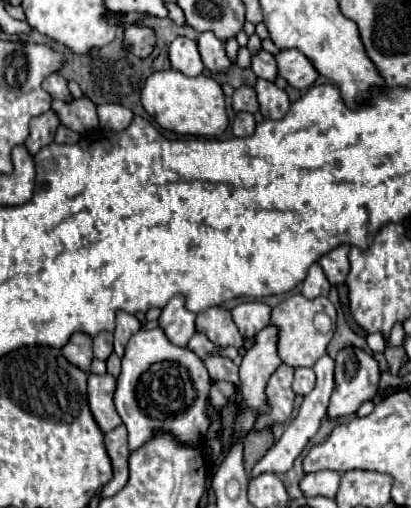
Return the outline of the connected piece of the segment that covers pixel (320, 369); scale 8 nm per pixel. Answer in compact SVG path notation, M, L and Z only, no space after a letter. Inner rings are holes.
M323 355L323 357L315 363L315 367L313 367L313 371L315 371L315 375L317 375L317 385L315 385L315 389L313 389L309 395L305 395L305 401L301 403L301 409L299 409L297 417L289 423L289 427L285 429L283 437L281 437L281 439L267 451L267 455L253 467L253 473L251 473L251 475L259 475L259 473L265 473L265 471L269 471L269 473L285 473L285 471L289 471L289 469L293 467L295 457L303 451L303 447L307 445L307 441L317 433L319 423L321 423L321 419L325 417L325 413L327 413L327 403L329 403L329 397L331 397L331 391L333 391L333 367L335 367L335 361L333 361L329 355Z

